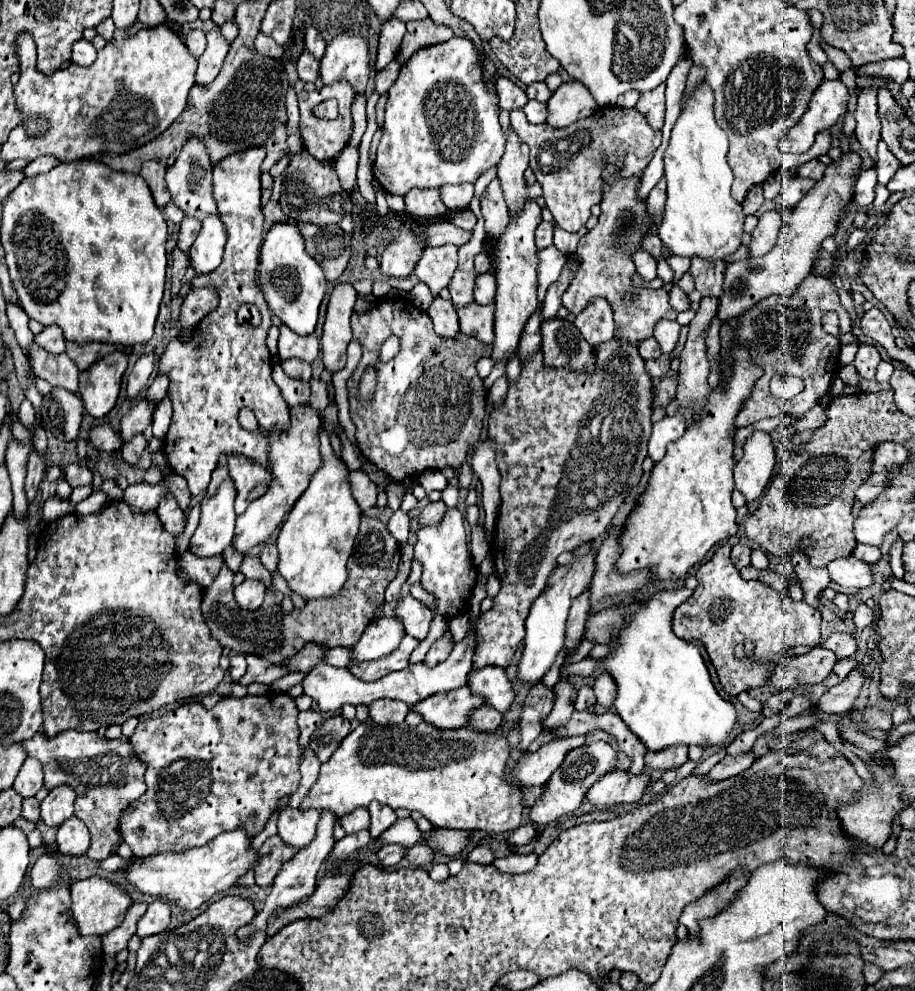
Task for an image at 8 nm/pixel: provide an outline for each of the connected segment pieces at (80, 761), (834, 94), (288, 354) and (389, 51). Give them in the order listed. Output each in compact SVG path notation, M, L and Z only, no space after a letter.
M66 730L56 736L46 736L44 732L38 732L30 740L22 742L22 746L28 756L40 760L44 768L44 786L48 790L62 784L74 788L74 816L80 818L92 834L88 858L96 862L108 858L124 842L120 834L122 812L126 812L130 804L134 804L146 792L144 762L134 756L128 738L120 736L118 740L106 740L98 732L78 730Z
M822 80L800 122L786 132L786 138L780 140L780 150L790 154L806 152L820 130L828 130L846 114L848 96L848 88L842 80Z
M284 324L278 330L280 330L280 338L278 338L278 356L280 356L280 360L300 358L300 360L312 362L318 356L320 342L318 342L316 334L298 336L296 332L292 332Z
M390 18L388 22L382 24L376 70L382 70L396 56L400 44L402 44L404 34L406 34L406 24L402 20L398 20L398 18Z

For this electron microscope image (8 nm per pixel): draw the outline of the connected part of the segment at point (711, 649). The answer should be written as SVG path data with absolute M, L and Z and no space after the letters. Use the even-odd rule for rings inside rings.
M722 544L714 556L704 562L698 572L696 572L696 580L698 580L698 588L694 590L694 594L682 602L676 610L674 610L674 620L672 620L672 630L678 638L684 640L700 640L716 668L718 680L722 684L722 688L736 696L742 690L748 688L756 688L756 686L764 686L768 674L772 674L774 664L770 662L776 654L784 652L790 646L808 646L814 648L820 644L820 612L812 606L808 606L804 600L802 602L794 602L792 598L784 598L780 592L776 592L774 588L764 586L762 582L746 582L740 578L736 566L730 562L730 546ZM746 640L752 640L756 650L752 658L744 658L738 660L734 658L734 646L742 644Z

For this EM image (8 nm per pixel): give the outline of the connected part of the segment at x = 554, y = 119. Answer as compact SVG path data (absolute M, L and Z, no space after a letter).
M576 80L564 82L548 100L548 124L554 128L566 128L580 118L592 116L596 108L598 104L584 84Z

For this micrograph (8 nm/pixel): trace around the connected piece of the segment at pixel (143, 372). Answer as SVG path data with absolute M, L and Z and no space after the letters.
M148 352L140 356L140 360L134 364L130 376L128 376L128 398L136 398L138 392L148 384L152 372L154 372L154 352Z

